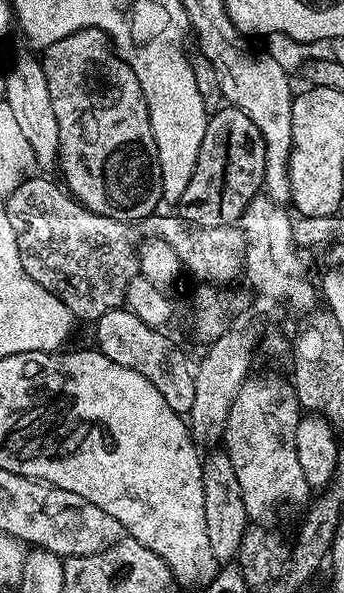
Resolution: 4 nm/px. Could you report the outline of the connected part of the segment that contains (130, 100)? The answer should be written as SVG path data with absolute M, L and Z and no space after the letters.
M84 28L56 40L41 55L44 76L48 76L48 96L52 96L52 112L60 124L57 165L66 177L65 189L83 208L126 223L140 221L155 213L162 202L160 164L148 104L136 80L136 72L115 51L113 42L103 30Z

